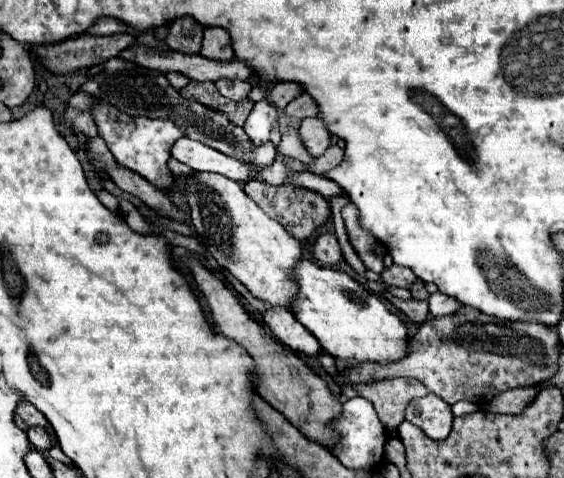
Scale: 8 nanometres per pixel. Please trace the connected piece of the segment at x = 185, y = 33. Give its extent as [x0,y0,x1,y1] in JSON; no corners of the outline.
[166,17,204,53]

